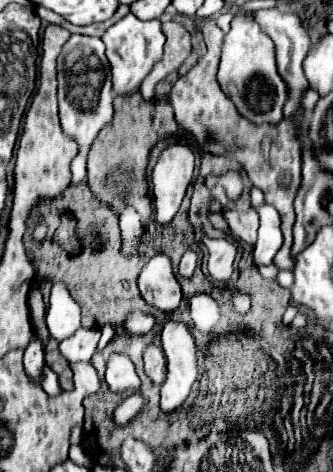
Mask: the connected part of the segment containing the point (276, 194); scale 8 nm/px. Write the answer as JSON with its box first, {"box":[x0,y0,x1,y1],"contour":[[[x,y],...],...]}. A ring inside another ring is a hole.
{"box":[169,21,301,271],"contour":[[[201,21],[199,25],[205,35],[207,53],[203,55],[203,59],[197,61],[195,67],[191,67],[185,75],[177,79],[177,83],[169,93],[171,105],[175,109],[175,119],[183,129],[187,129],[197,139],[201,149],[215,155],[229,155],[237,159],[243,165],[243,171],[247,173],[249,181],[263,191],[265,203],[273,205],[279,211],[285,243],[275,257],[275,265],[279,269],[291,271],[293,261],[289,249],[293,237],[291,229],[295,223],[293,201],[295,201],[295,191],[299,191],[301,183],[301,121],[295,117],[295,119],[283,119],[277,125],[267,125],[267,123],[253,125],[247,119],[243,119],[233,107],[233,103],[227,99],[227,95],[219,89],[219,83],[215,79],[223,45],[223,31],[215,25],[215,21]],[[273,139],[277,139],[277,145],[273,143]]]}

